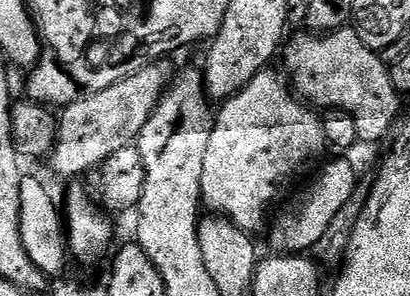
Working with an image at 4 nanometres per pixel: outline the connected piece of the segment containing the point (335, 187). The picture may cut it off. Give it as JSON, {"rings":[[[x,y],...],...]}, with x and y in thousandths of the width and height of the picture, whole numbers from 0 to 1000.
{"rings":[[[824,527],[817,547],[805,547],[766,601],[766,618],[680,730],[666,740],[656,767],[659,831],[671,861],[678,865],[727,865],[739,851],[756,851],[756,841],[783,821],[785,801],[810,757],[810,743],[827,723],[829,703],[856,672],[863,639],[876,622],[878,588],[863,578],[863,561],[854,547],[841,547],[841,530]]]}

